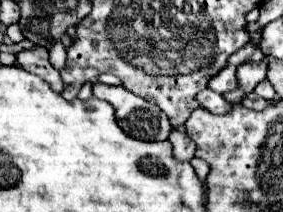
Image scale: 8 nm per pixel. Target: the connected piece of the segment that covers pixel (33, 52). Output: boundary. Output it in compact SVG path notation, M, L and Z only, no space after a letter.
M35 46L31 50L21 50L17 54L17 62L23 70L43 78L55 92L61 92L63 90L63 82L61 82L61 76L59 72L49 64L49 54L47 54L47 48L41 48L41 46Z

